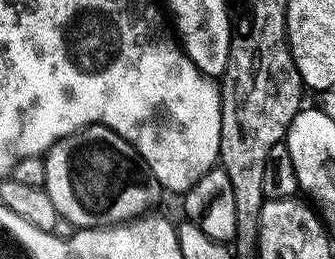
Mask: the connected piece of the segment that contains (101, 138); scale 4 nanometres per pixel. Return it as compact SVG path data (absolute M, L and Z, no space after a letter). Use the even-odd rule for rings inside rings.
M90 124L87 128L80 128L56 141L44 156L44 165L46 182L43 189L48 193L50 202L54 202L57 217L61 221L69 220L76 230L99 230L131 222L159 209L156 207L159 206L160 199L166 196L164 185L158 182L134 145L104 124Z

